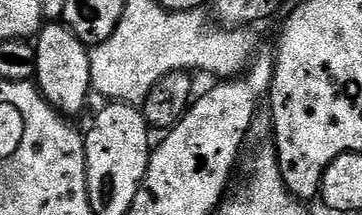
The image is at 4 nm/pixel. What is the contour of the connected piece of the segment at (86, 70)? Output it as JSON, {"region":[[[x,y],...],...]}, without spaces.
{"region":[[[51,21],[43,25],[36,35],[36,85],[53,106],[63,116],[75,116],[92,98],[90,84],[90,50],[61,21]]]}

